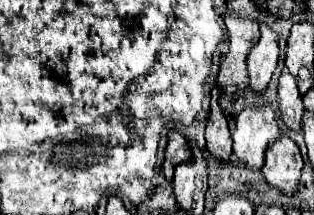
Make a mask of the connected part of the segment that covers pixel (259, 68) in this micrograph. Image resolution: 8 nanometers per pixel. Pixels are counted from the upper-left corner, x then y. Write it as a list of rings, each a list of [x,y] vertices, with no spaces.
[[[261,25],[261,37],[247,57],[251,89],[255,95],[265,93],[265,89],[273,77],[273,71],[277,67],[277,57],[279,57],[277,33],[273,33],[267,25]]]

